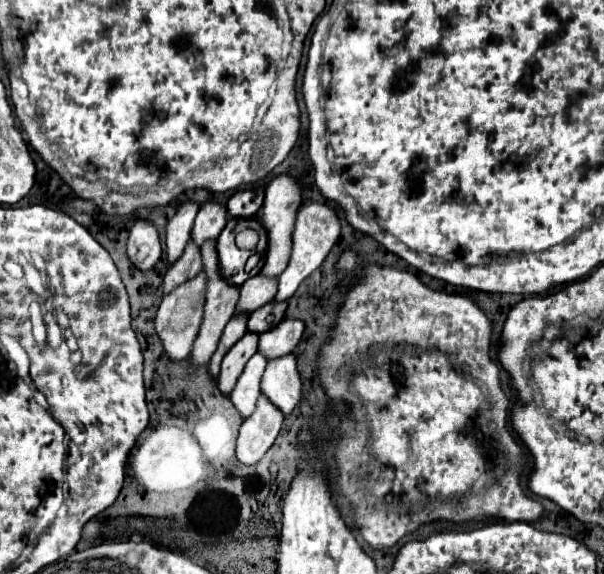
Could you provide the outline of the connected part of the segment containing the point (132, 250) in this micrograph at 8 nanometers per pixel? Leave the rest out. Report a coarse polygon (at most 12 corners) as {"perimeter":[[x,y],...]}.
{"perimeter":[[136,221],[128,239],[128,257],[146,271],[160,259],[156,225]]}

